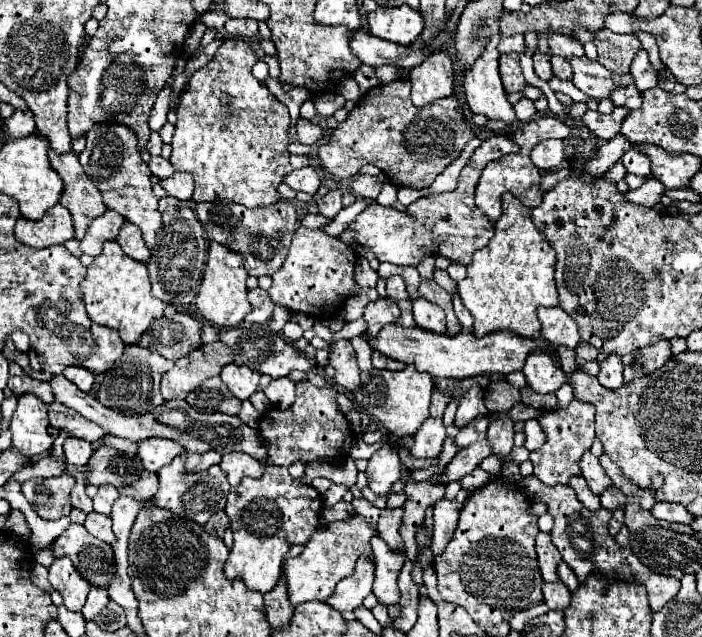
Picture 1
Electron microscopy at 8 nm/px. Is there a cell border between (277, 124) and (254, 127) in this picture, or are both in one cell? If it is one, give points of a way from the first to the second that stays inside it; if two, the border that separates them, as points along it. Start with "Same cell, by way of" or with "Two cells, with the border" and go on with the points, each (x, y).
Same cell, by way of (268, 142)

